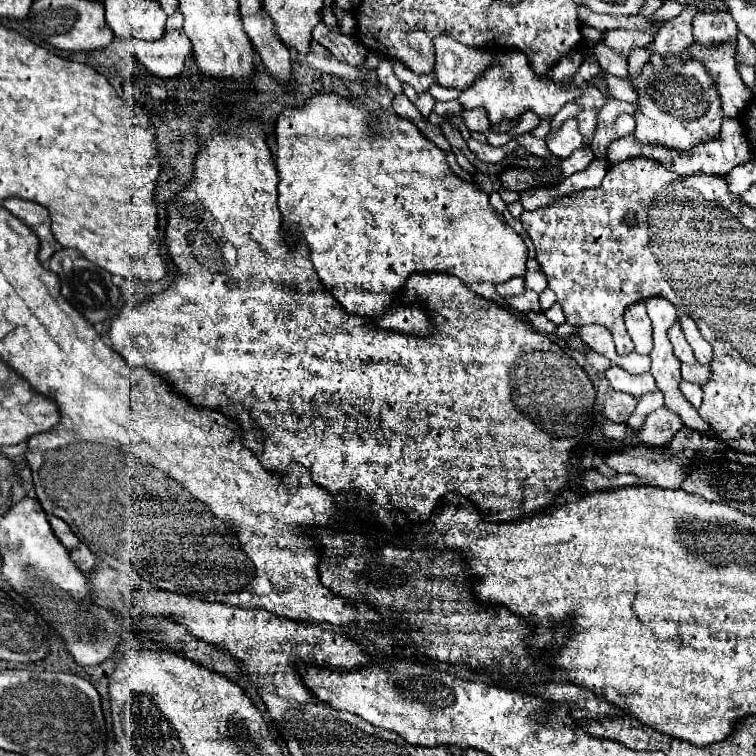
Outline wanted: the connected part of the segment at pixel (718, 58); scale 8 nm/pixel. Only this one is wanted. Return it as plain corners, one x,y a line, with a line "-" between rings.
693,41
679,57
686,59
691,55
691,59
701,59
707,71
711,71
711,77
719,83
725,117
739,117
753,97
753,91
741,81
735,69
735,47
737,41
711,43
709,47

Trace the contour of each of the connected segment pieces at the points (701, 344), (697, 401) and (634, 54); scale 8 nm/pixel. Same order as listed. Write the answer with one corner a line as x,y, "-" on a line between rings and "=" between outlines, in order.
683,315
683,317
681,317
681,323
683,323
683,333
685,333
689,345
691,345
693,351
695,351
697,361
703,363
703,365
709,365
711,359
713,359
713,347
701,337
701,333
699,333
699,329
697,329
697,325
695,325
695,321
693,321
691,317
=
681,381
681,393
683,397
697,409
701,405
701,387
689,381
=
633,47
629,53
629,75
637,75
651,55
653,53
649,51
649,47

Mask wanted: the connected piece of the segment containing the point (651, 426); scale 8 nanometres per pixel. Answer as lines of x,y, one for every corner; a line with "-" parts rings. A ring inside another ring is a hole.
665,407
649,413
649,417
645,419
643,427
639,429
639,435
637,439
645,445
667,445
667,443
655,443
655,437
673,437
673,429
671,425
667,423
673,423
673,421
681,421
677,415
665,411

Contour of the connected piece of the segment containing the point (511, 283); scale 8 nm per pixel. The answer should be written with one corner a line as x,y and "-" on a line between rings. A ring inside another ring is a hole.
515,277
515,279
509,279
507,283
497,285
495,289
497,289
499,295
519,295
519,293
525,291
525,281
519,279
519,277

